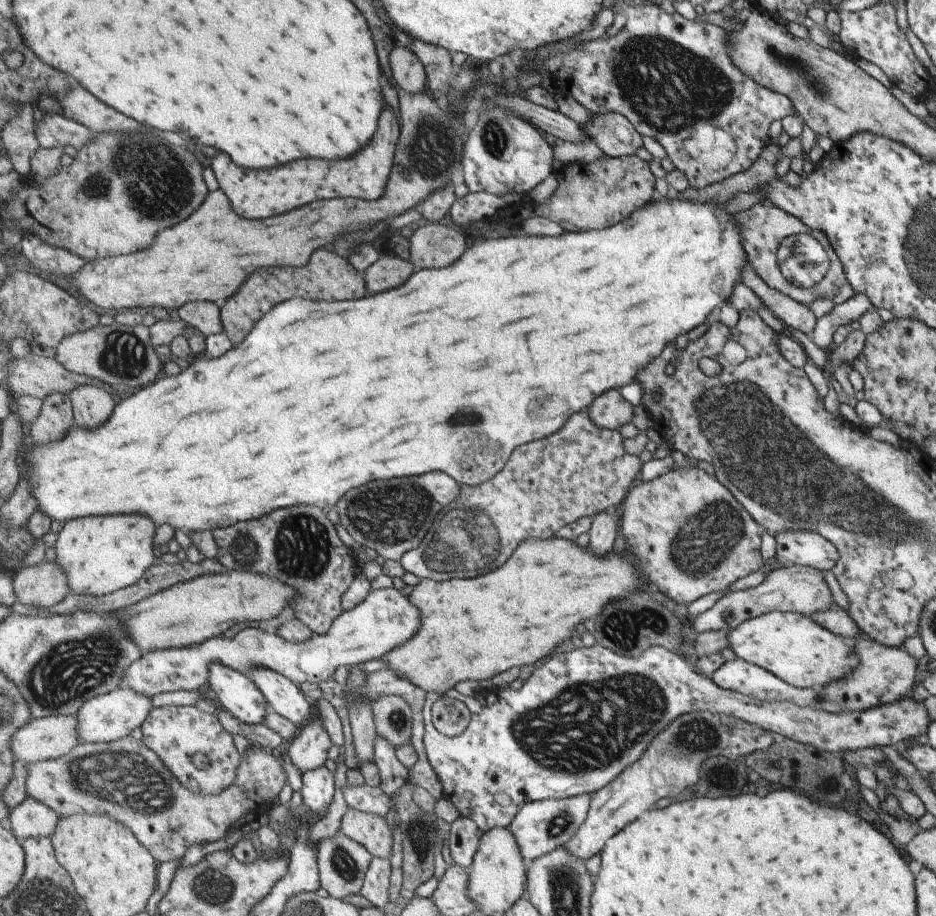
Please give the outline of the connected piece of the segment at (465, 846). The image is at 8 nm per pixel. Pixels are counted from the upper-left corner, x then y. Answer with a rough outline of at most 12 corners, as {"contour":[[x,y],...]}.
{"contour":[[469,818],[452,822],[455,865],[470,869],[484,831]]}

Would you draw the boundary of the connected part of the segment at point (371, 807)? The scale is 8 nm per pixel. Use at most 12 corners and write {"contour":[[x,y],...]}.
{"contour":[[380,786],[341,790],[349,808],[387,816],[393,802]]}

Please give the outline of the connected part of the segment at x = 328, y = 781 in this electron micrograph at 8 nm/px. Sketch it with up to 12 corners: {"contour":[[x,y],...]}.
{"contour":[[327,766],[305,772],[302,808],[321,818],[335,796]]}

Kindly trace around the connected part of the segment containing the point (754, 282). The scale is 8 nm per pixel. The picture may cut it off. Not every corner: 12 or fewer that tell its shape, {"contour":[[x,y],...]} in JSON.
{"contour":[[747,264],[740,282],[781,323],[807,336],[817,319],[807,305],[769,288]]}

